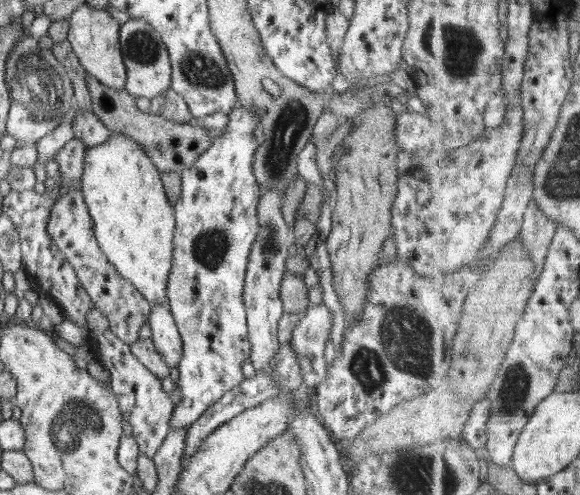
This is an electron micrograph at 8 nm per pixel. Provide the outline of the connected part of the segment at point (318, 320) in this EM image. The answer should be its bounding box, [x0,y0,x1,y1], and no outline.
[292,305,333,389]

